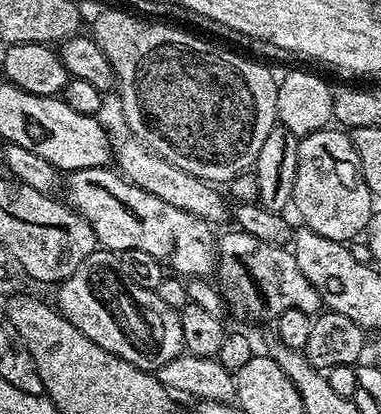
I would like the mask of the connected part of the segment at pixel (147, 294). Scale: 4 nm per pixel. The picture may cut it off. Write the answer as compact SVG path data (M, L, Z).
M97 249L85 257L77 273L58 284L57 291L59 314L81 329L89 341L143 371L158 372L165 361L173 361L173 357L184 354L179 313L161 301L158 290L135 285L125 275L114 251Z

